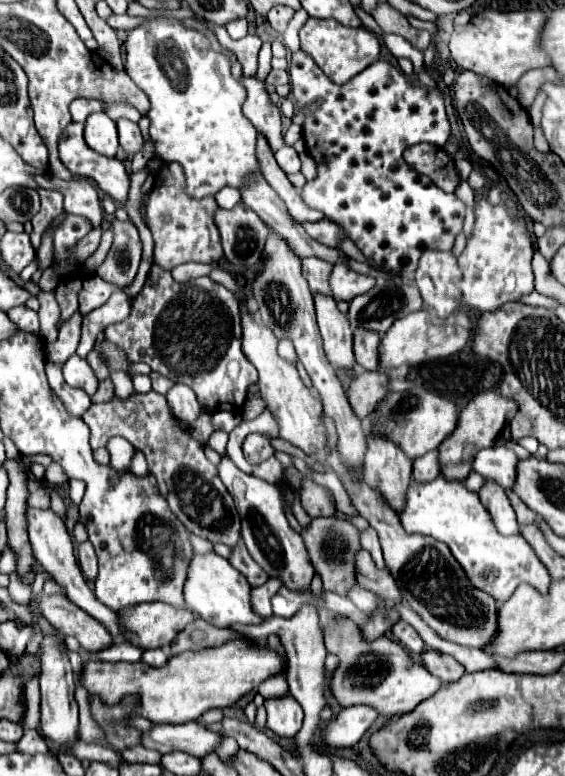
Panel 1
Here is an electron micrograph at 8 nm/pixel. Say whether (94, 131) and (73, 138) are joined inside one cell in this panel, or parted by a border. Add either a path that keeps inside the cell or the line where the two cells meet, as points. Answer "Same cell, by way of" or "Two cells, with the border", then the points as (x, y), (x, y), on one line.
Two cells, with the border (84, 123), (84, 139), (87, 143), (87, 146), (89, 146), (89, 148), (92, 148), (96, 153), (102, 154), (103, 156), (115, 157)

